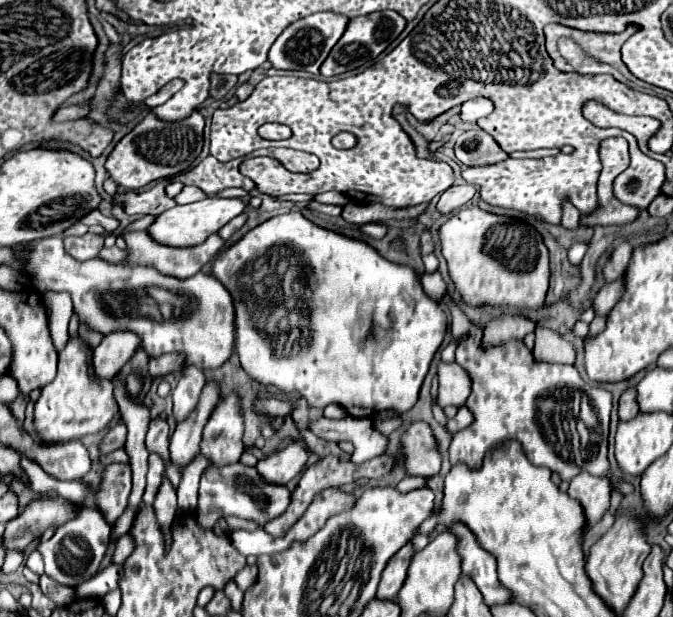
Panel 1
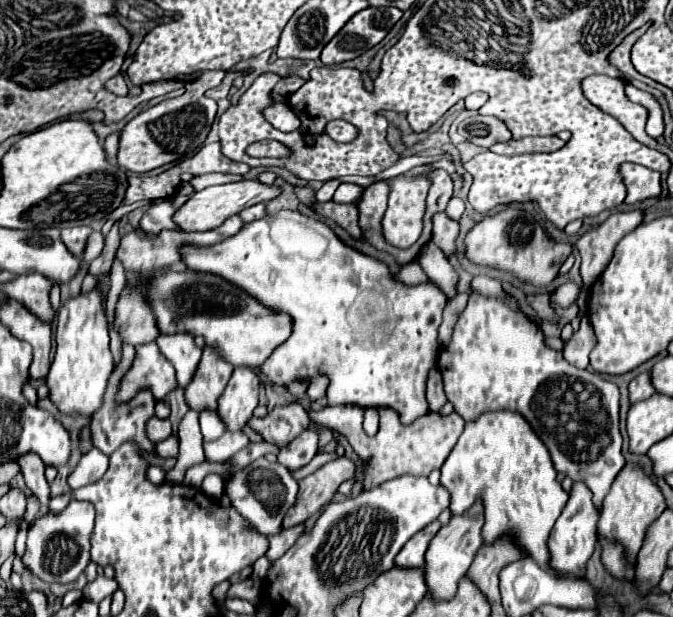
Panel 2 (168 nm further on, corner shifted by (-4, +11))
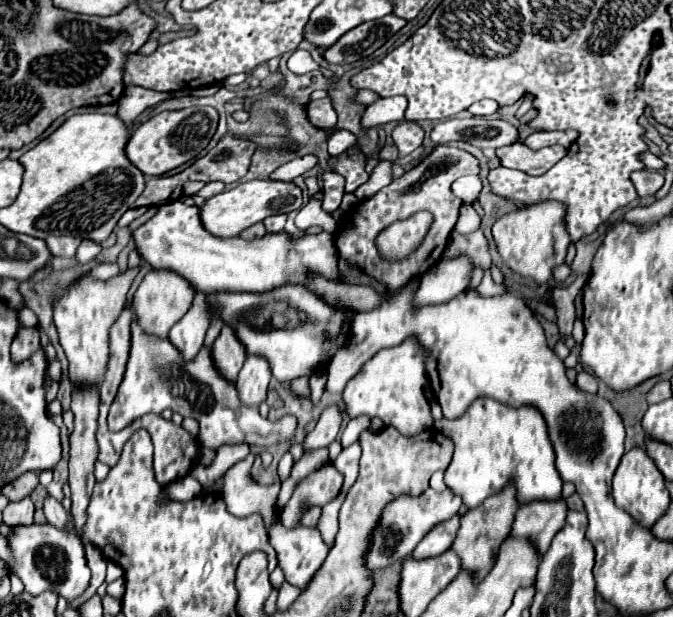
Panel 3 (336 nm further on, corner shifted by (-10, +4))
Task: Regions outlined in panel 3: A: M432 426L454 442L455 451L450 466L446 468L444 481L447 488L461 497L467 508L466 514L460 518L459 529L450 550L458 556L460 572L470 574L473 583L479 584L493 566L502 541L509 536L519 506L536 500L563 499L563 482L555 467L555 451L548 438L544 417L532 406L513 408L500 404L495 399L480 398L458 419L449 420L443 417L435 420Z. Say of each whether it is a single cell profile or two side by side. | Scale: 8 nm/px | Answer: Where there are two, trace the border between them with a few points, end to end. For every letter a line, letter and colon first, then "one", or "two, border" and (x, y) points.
A: two, border (519, 505), (515, 501), (514, 489), (509, 483), (499, 492), (491, 494), (467, 510)

